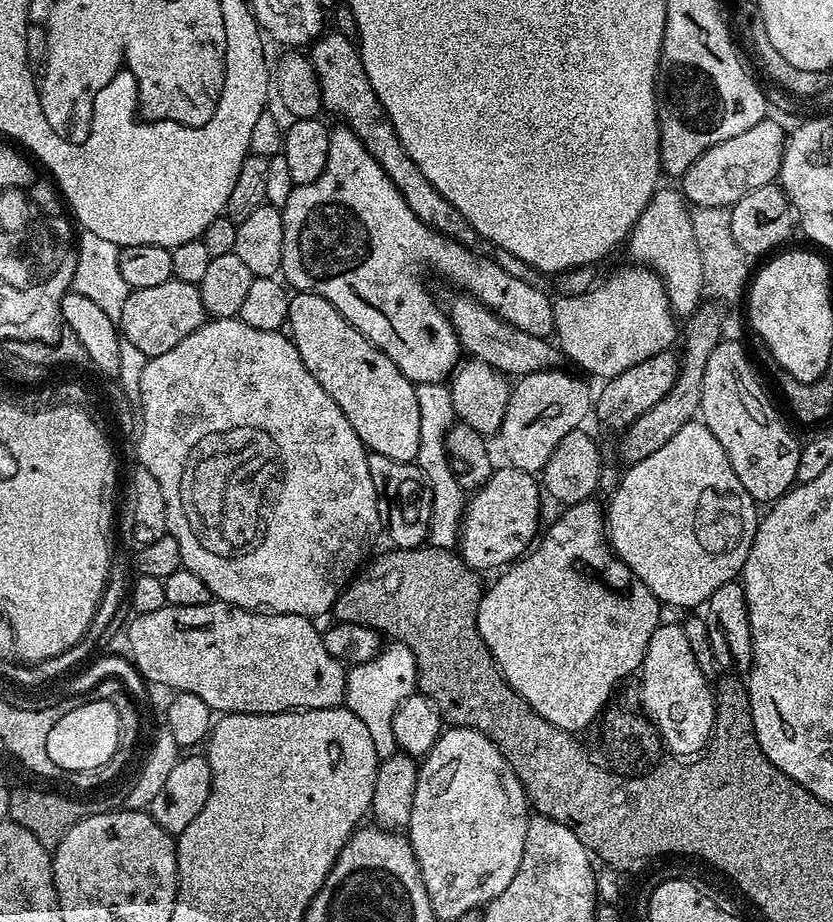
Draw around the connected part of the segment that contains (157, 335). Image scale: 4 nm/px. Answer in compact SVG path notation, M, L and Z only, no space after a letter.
M175 278L162 282L162 286L149 286L147 290L131 289L126 302L120 307L118 328L123 339L138 346L142 354L154 357L166 354L173 346L178 346L186 334L198 330L206 323L206 313L202 306L199 287Z

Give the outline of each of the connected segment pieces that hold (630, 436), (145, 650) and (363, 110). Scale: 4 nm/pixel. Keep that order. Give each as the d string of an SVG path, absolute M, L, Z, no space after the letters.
M704 302L699 305L695 312L687 317L686 323L682 328L682 342L684 338L684 352L679 357L680 372L677 374L677 380L670 387L669 392L664 398L650 410L638 417L632 425L622 432L620 440L620 456L624 459L625 465L636 464L642 458L650 458L654 450L662 450L666 442L682 426L686 426L691 420L697 419L702 402L702 386L700 381L706 378L704 363L710 359L710 354L714 354L714 345L716 345L716 314L710 302Z
M213 599L206 606L174 606L169 604L153 613L142 613L132 616L132 625L126 628L129 636L129 650L127 655L136 663L138 671L144 675L147 682L162 682L163 685L172 687L178 692L186 694L198 694L206 706L210 706L213 713L227 714L229 712L245 712L246 714L278 714L279 712L295 712L305 708L338 708L344 704L344 695L348 685L346 668L341 661L335 660L328 653L324 645L324 637L321 629L316 629L311 619L298 614L286 614L285 612L273 612L269 614L264 610L249 610L247 608L234 608L231 604L225 604L223 600Z
M328 30L311 45L310 59L314 71L317 72L318 86L321 87L323 111L333 112L344 119L341 121L351 128L352 133L370 150L370 154L376 159L378 166L382 166L390 182L398 186L402 198L406 198L406 206L410 206L410 210L418 214L418 218L426 227L442 233L450 240L471 237L472 227L462 218L462 214L458 214L458 210L454 210L454 206L446 202L446 198L442 198L442 194L438 194L434 186L430 186L426 174L422 174L422 170L414 166L414 158L406 154L382 102L378 102L378 94L374 94L370 86L370 78L366 78L359 47L338 31Z

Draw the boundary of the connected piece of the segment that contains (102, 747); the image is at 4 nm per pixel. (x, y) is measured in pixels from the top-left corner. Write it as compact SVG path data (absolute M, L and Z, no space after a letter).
M97 700L63 715L46 738L50 762L63 770L92 772L111 762L119 750L119 716L110 700Z

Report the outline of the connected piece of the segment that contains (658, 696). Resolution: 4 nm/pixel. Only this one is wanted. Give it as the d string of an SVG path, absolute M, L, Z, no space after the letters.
M662 622L657 626L650 638L650 646L646 646L639 676L643 715L660 733L665 749L677 758L692 758L703 753L716 721L714 688L698 666L698 658L694 658L694 650L690 650L690 642L679 623Z

